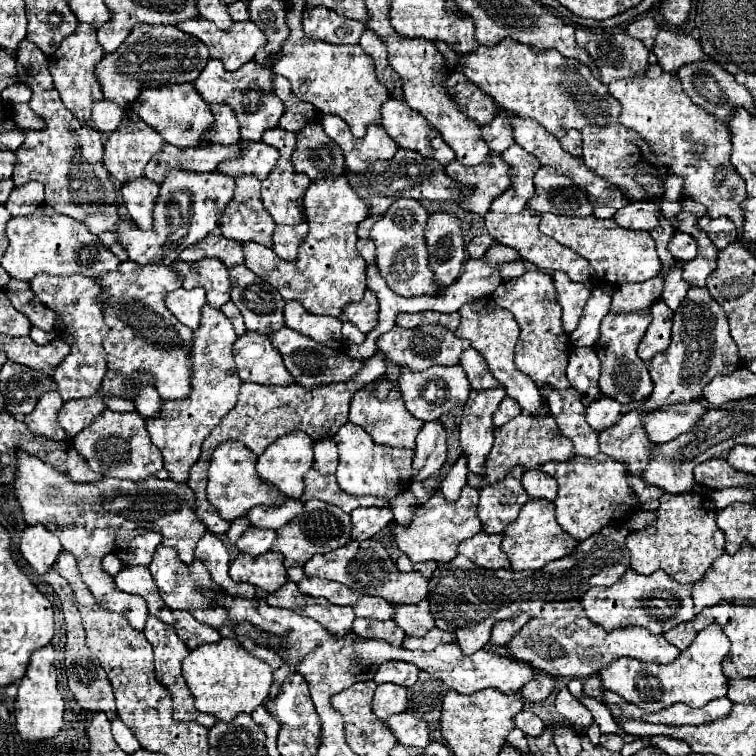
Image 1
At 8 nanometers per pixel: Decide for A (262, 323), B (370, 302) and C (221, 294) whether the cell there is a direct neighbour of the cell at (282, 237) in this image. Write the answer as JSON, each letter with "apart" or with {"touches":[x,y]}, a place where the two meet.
{"A":"apart","B":"apart","C":"apart"}

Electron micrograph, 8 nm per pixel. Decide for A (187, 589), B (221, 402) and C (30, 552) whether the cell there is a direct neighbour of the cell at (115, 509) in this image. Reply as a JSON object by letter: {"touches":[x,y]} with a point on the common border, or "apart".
{"A":{"touches":[177,554]},"B":{"touches":[176,481]},"C":{"touches":[50,532]}}

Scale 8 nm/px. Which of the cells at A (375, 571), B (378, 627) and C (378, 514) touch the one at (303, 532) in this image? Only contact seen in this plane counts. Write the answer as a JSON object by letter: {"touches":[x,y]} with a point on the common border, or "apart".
{"A":{"touches":[326,552]},"B":"apart","C":{"touches":[350,527]}}

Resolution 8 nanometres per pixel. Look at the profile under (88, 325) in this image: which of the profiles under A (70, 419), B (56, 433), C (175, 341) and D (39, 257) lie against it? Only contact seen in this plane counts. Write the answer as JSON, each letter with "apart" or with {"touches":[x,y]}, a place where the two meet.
{"A":{"touches":[81,398]},"B":{"touches":[59,396]},"C":{"touches":[103,322]},"D":{"touches":[61,275]}}

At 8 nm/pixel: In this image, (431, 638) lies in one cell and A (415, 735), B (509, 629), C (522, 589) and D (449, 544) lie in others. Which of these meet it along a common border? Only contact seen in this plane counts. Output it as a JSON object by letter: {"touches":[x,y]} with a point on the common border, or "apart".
{"A":"apart","B":"apart","C":{"touches":[446,630]},"D":"apart"}

